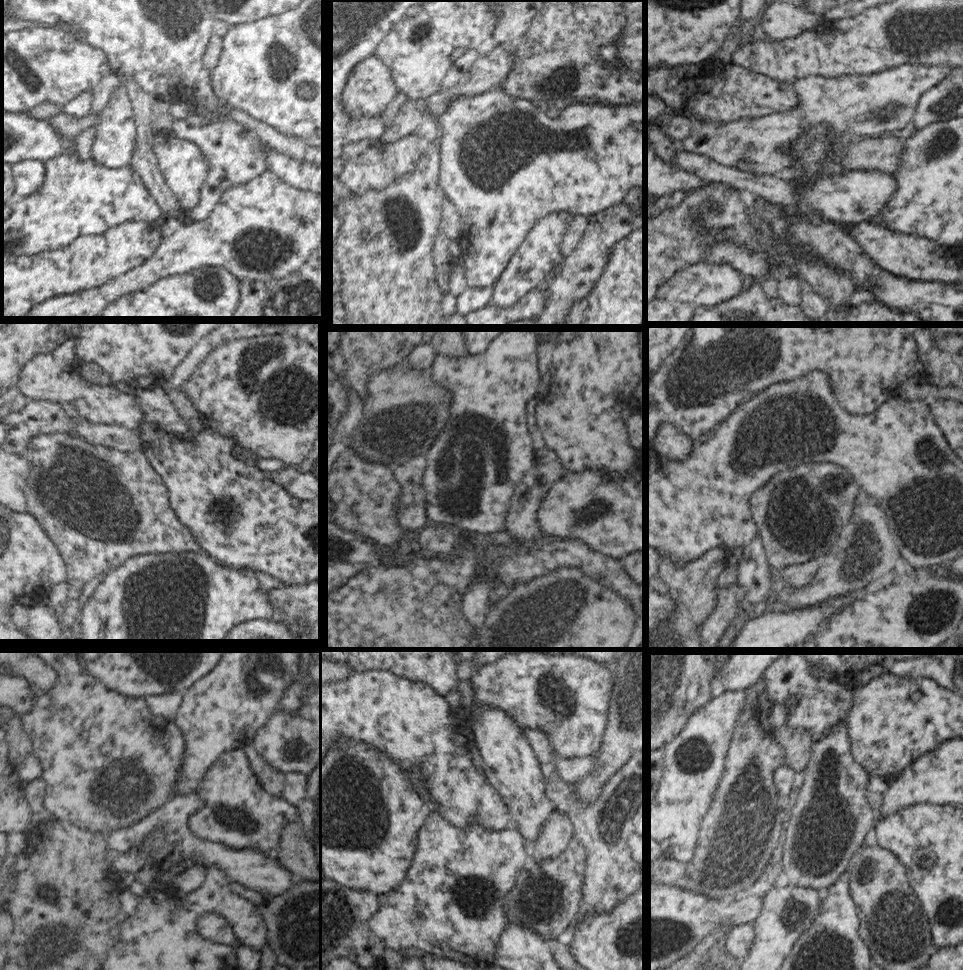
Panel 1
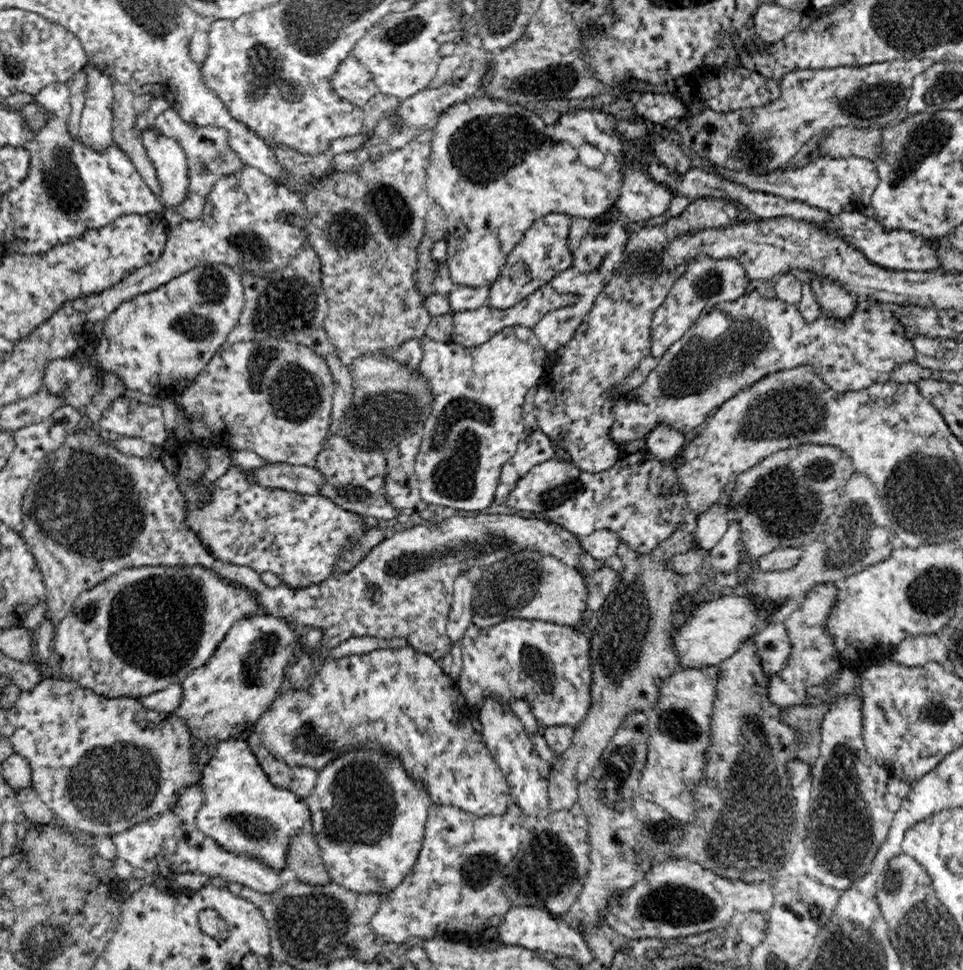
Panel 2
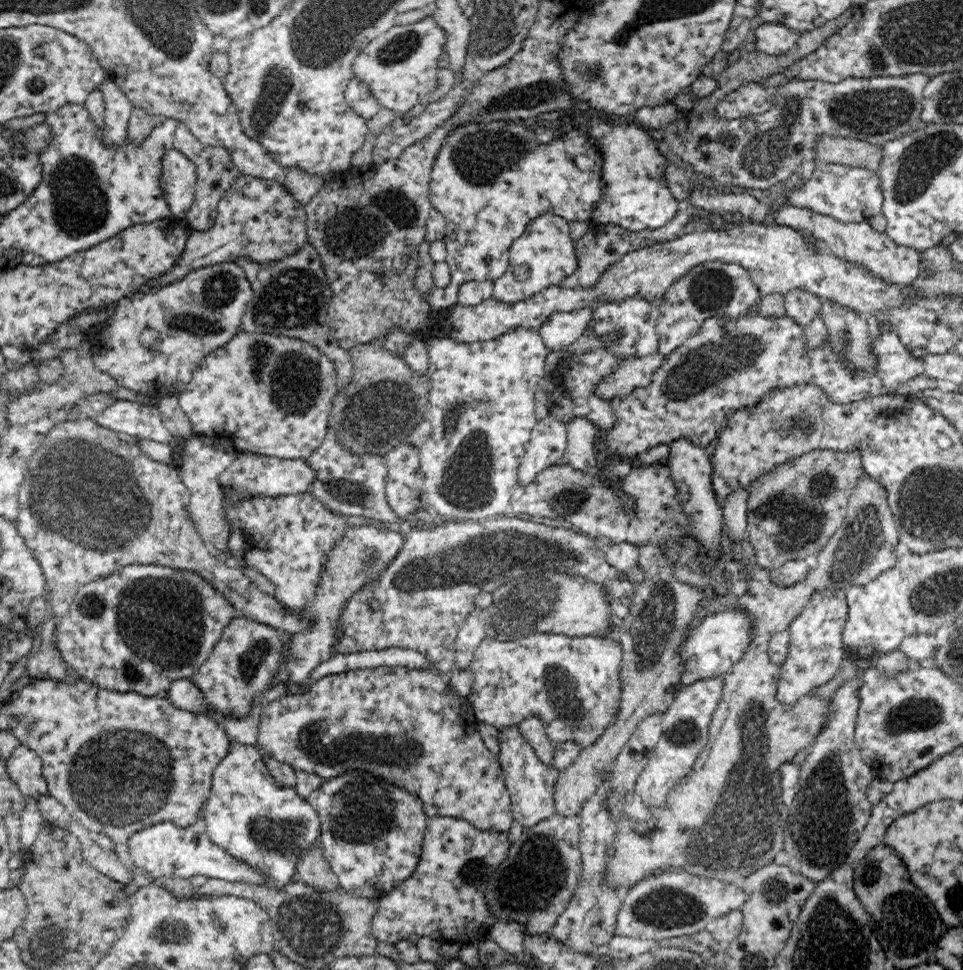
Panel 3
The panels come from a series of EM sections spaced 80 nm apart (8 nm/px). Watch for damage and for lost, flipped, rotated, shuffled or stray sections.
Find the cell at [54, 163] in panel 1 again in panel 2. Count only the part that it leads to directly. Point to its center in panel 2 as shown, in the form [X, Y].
[70, 187]

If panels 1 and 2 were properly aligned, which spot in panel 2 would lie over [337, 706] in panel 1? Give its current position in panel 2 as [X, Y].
[348, 690]

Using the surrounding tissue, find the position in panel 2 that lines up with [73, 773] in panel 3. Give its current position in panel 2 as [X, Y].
[66, 778]

